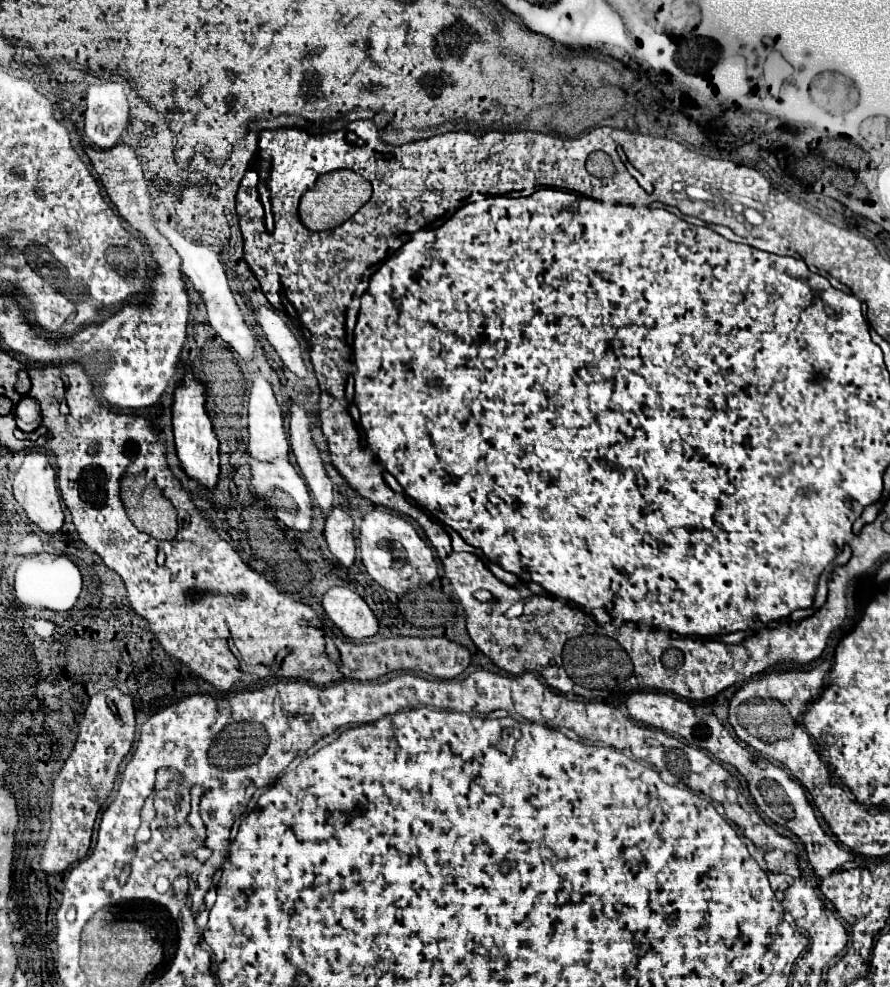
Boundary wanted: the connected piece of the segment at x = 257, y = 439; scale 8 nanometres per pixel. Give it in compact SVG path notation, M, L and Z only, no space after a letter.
M261 375L253 377L249 395L249 453L259 461L289 459L283 413L271 385Z

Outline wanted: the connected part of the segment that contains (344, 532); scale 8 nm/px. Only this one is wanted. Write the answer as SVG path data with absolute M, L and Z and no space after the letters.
M335 507L325 523L325 539L329 551L339 559L341 565L351 567L355 561L355 537L353 517L343 507Z

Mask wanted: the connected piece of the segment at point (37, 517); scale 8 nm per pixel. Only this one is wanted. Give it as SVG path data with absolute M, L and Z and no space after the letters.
M31 451L25 457L21 469L17 471L17 475L13 479L13 493L15 493L15 499L21 503L21 507L25 509L27 517L39 529L43 529L45 533L57 533L63 527L65 515L61 509L61 493L59 493L59 487L55 481L55 469L49 463L49 457L45 453Z

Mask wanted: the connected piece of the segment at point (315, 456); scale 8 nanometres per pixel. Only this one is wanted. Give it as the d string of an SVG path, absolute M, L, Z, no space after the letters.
M293 403L289 413L289 435L291 435L291 451L297 459L297 465L305 477L307 487L317 501L317 507L323 517L333 509L333 485L329 475L325 473L323 461L319 457L319 449L311 437L311 421L305 407Z

